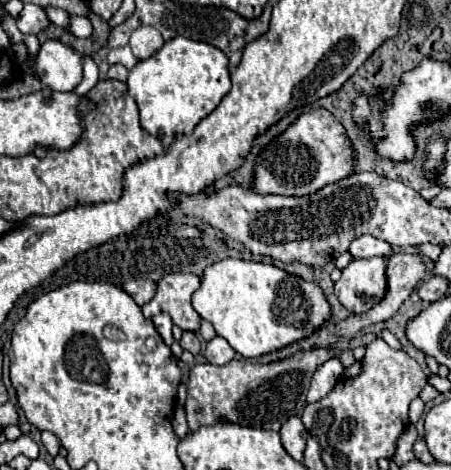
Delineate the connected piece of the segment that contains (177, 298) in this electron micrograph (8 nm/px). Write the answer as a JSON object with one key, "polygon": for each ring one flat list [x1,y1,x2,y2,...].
{"polygon":[[169,273,157,281,157,291,151,301,141,305,145,317,157,313,171,315,173,323,183,331,199,331,199,313,191,305,191,295,201,285,193,273]]}

